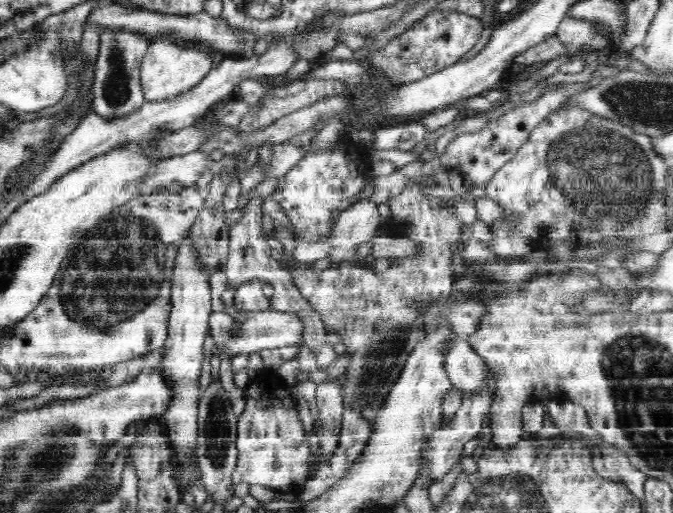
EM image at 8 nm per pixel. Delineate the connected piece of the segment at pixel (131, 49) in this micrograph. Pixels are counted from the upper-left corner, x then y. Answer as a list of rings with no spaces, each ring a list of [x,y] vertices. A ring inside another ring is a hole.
[[[99,28],[100,52],[96,57],[94,78],[92,85],[91,108],[92,111],[105,121],[122,120],[130,117],[147,101],[141,87],[139,72],[141,62],[147,54],[151,39],[138,32],[127,30],[108,30]]]

